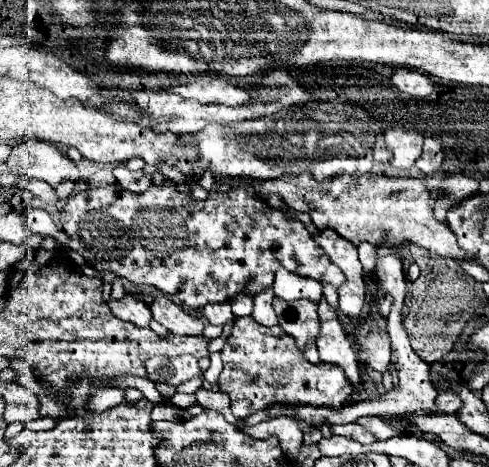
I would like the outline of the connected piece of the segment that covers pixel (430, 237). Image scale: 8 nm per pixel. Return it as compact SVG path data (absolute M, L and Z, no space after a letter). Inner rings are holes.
M301 174L247 184L265 198L277 194L295 212L307 212L319 230L333 228L355 246L359 246L361 242L371 242L375 246L387 244L395 248L403 244L417 244L429 252L437 252L439 256L447 256L453 260L467 258L449 226L435 220L431 208L435 204L435 194L431 194L417 178L375 176L355 180L345 174L325 182L317 182L311 174Z

